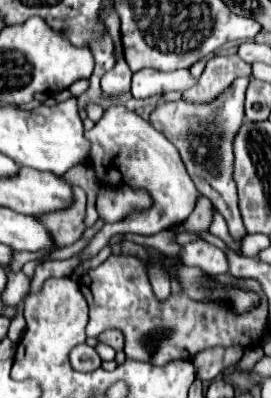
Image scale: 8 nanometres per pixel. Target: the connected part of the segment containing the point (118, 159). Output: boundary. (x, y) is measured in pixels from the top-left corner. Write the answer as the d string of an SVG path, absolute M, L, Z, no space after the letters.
M112 105L104 113L104 117L94 125L94 129L86 131L86 137L92 141L92 155L104 155L104 153L116 155L110 169L106 169L108 185L126 183L126 185L132 185L134 189L136 187L150 189L148 193L152 193L154 205L152 205L152 209L148 209L148 213L140 213L140 217L132 217L132 221L120 221L120 225L116 225L116 223L104 225L104 229L92 239L90 247L84 253L80 253L72 259L66 259L66 261L40 263L34 273L32 293L36 293L36 289L40 289L40 285L50 277L68 277L72 267L80 261L80 257L96 255L114 233L156 235L162 229L170 229L174 225L180 225L192 213L194 203L198 199L198 191L196 191L192 179L188 177L188 171L184 169L184 163L182 163L178 149L160 131L156 131L148 121L144 121L140 115L128 111L126 107Z

